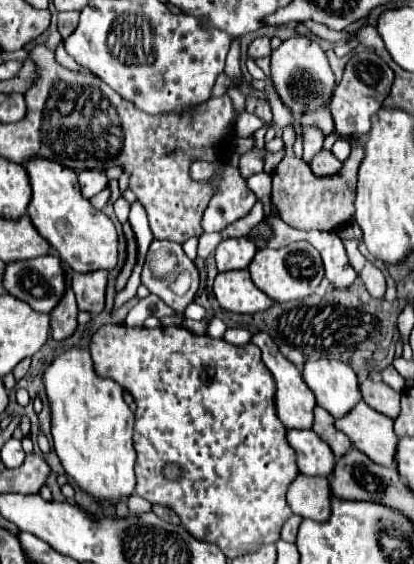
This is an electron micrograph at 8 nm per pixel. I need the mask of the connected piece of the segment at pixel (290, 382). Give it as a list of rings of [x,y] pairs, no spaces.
[[[258,332],[250,338],[252,344],[256,344],[262,352],[262,362],[266,364],[266,368],[272,372],[274,376],[274,382],[276,382],[276,392],[274,392],[274,404],[276,404],[276,416],[280,418],[280,422],[286,426],[286,428],[310,428],[310,424],[314,422],[314,406],[316,406],[316,400],[312,396],[312,392],[306,388],[304,380],[302,380],[302,374],[300,370],[290,362],[286,360],[278,346],[272,342],[272,338],[266,334],[266,332]]]

